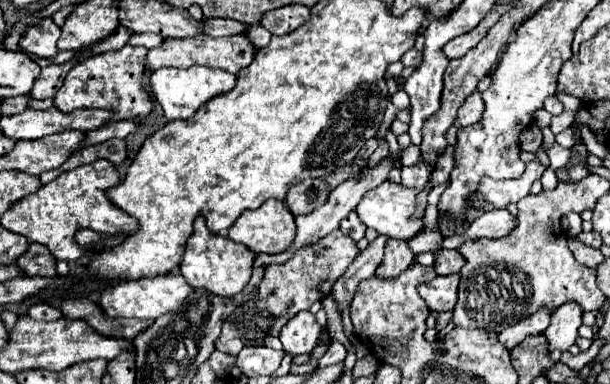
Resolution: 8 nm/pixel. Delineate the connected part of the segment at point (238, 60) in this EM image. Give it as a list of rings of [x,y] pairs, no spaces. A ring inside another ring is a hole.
[[[205,34],[193,36],[193,38],[177,38],[177,40],[165,40],[161,46],[149,50],[147,58],[145,58],[145,66],[149,70],[157,70],[157,68],[189,68],[195,64],[203,64],[203,66],[211,66],[211,68],[221,68],[227,70],[231,74],[237,74],[241,68],[249,66],[253,62],[255,56],[255,46],[251,44],[251,40],[245,34],[235,34],[235,36],[227,36],[227,38],[211,38]]]

